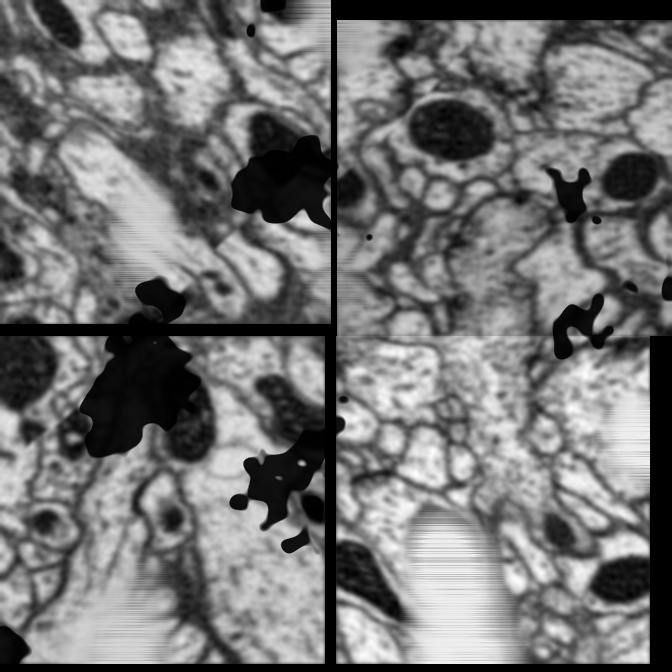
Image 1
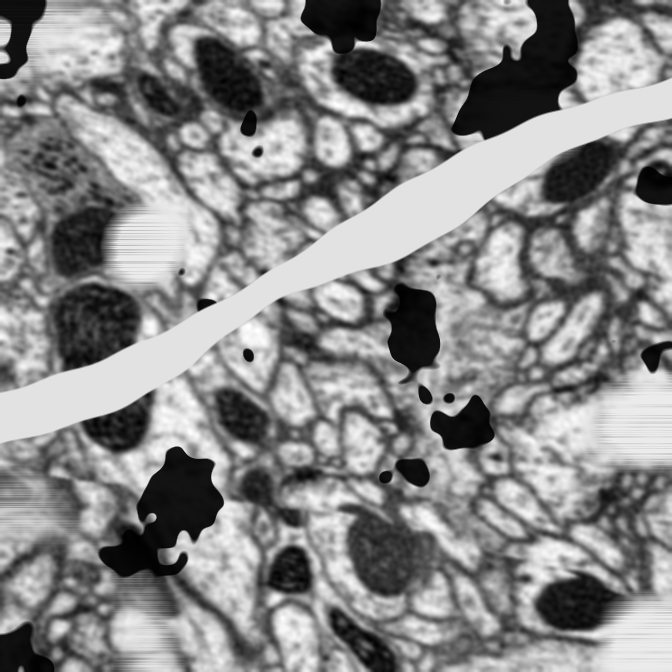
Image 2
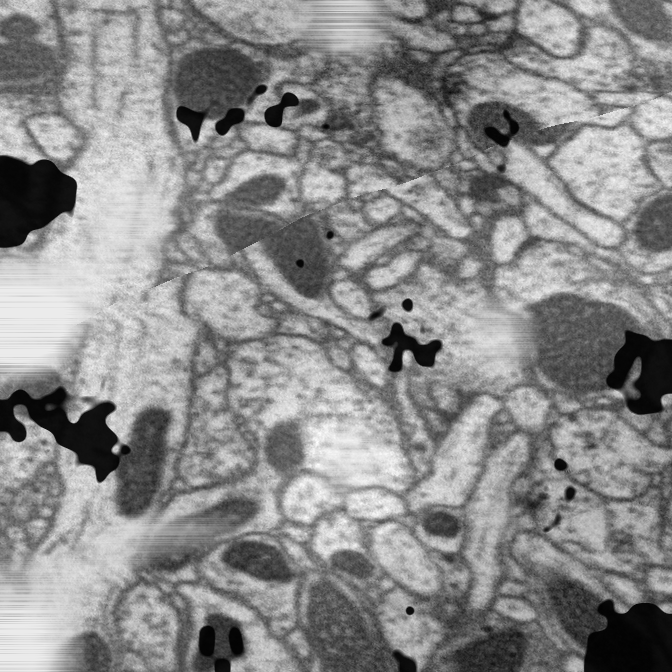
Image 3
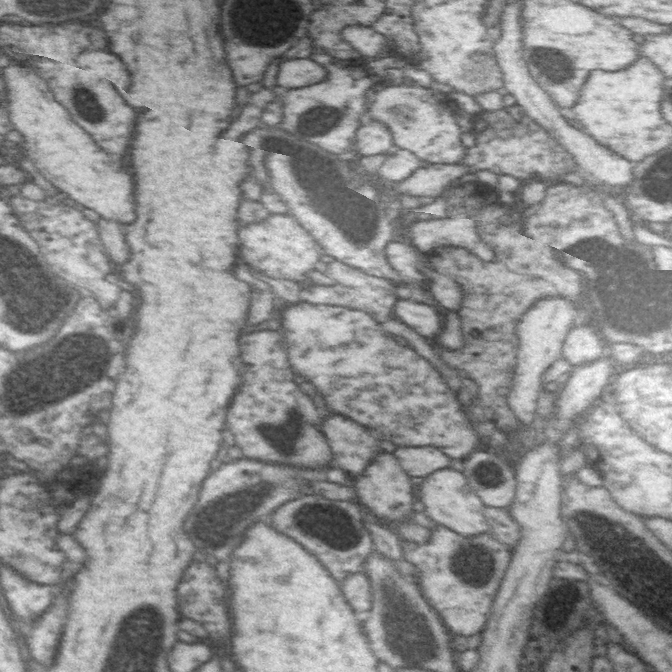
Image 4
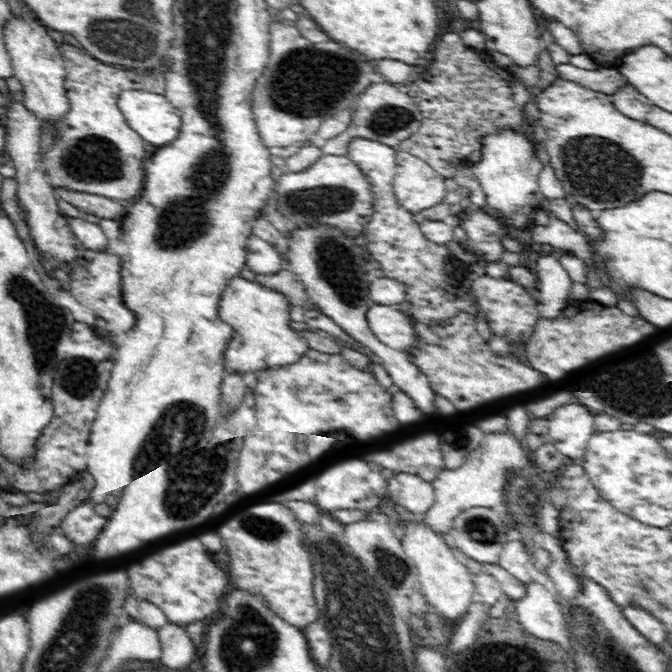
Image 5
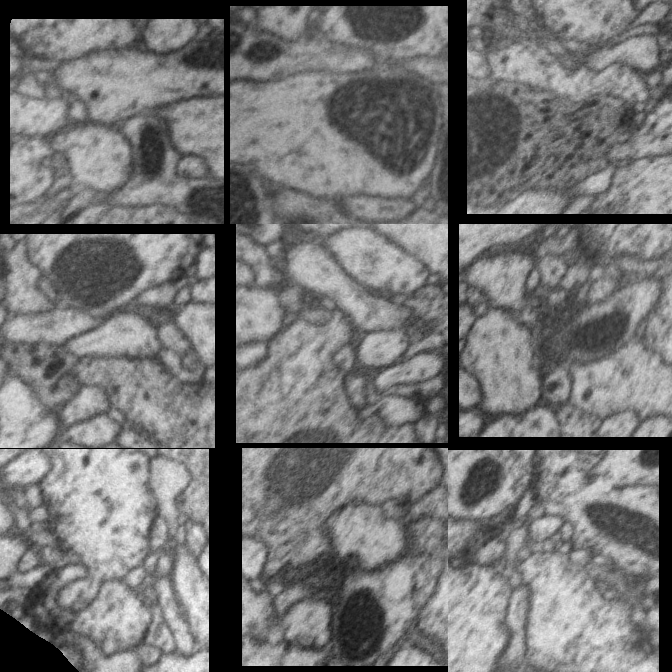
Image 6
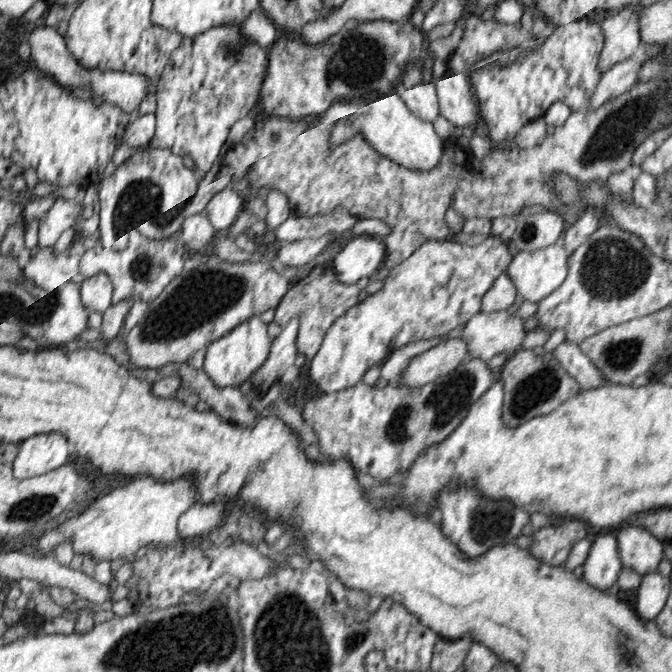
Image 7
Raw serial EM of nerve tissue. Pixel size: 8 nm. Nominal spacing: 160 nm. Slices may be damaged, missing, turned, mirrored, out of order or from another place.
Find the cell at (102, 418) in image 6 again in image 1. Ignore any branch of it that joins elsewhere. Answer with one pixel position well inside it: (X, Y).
(569, 471)

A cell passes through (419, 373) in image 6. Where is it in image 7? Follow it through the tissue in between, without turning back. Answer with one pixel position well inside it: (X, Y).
(293, 255)

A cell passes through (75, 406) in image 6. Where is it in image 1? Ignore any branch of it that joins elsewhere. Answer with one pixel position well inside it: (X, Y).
(594, 521)

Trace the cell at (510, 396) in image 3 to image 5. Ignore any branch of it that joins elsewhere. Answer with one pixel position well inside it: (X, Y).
(570, 427)

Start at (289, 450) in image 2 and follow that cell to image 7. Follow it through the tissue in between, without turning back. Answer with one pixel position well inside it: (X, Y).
(577, 364)

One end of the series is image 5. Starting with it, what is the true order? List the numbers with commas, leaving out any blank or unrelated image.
5, 3, 4, 7, 1, 2, 6

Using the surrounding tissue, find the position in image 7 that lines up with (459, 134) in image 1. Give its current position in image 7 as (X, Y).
(138, 202)

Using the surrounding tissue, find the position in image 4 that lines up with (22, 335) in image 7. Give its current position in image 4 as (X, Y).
(227, 8)

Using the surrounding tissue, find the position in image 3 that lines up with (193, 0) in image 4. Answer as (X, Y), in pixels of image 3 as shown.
(146, 55)

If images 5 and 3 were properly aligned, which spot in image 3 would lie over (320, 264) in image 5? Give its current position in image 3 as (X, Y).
(271, 253)

